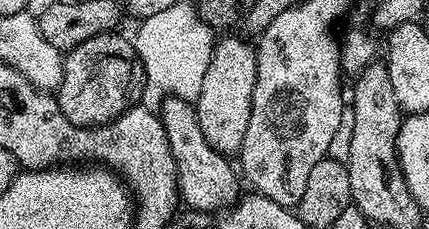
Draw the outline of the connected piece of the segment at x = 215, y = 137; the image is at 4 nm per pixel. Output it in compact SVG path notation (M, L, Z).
M223 37L215 44L205 81L201 81L201 93L193 100L197 121L205 141L228 157L242 151L245 129L249 129L249 113L253 105L253 89L257 85L256 48L243 39Z

